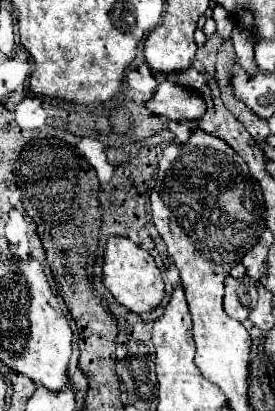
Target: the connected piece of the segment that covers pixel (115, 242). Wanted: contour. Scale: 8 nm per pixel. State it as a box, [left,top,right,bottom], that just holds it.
[103,237,165,315]

